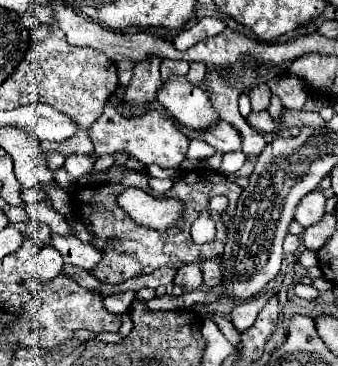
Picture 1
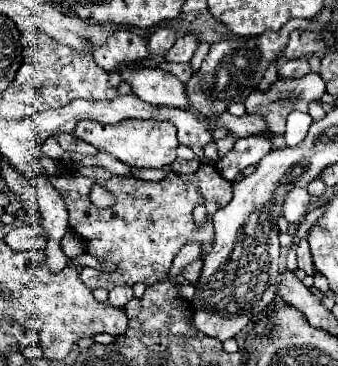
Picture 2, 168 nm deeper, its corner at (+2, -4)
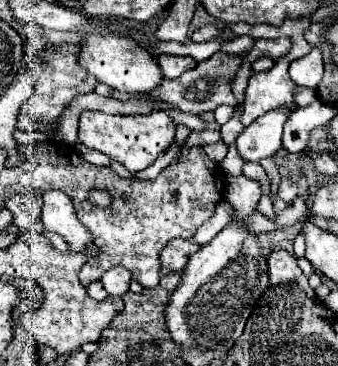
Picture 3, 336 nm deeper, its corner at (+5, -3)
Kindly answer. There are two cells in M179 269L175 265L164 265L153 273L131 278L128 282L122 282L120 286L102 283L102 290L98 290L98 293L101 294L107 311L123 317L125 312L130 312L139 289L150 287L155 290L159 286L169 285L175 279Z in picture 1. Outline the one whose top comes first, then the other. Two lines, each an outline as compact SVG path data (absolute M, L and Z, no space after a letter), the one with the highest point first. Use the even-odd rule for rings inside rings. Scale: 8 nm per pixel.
M164 265L164 267L156 269L153 273L138 276L138 278L131 278L128 282L122 282L120 283L120 286L112 286L112 284L102 283L102 290L98 290L98 293L100 293L101 297L104 298L113 292L124 290L137 292L142 287L150 287L155 290L159 286L169 285L173 279L175 279L175 275L177 275L179 269L180 268L175 265Z
M124 290L108 294L103 298L103 301L107 311L123 317L125 312L130 312L130 308L136 295L137 292L135 291Z

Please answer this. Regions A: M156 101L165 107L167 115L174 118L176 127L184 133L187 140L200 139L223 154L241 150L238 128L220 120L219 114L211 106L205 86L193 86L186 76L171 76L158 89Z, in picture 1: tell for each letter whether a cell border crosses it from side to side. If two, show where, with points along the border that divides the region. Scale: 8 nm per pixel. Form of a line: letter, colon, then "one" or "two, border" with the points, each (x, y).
A: two, border (174, 120), (178, 120), (190, 128), (206, 127), (219, 120)

